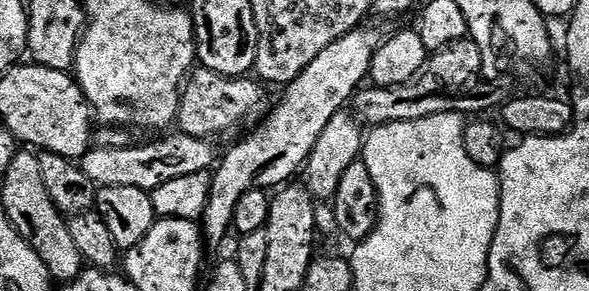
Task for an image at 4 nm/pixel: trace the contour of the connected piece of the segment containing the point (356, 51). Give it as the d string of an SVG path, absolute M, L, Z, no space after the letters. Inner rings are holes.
M352 30L344 37L337 39L332 45L328 45L328 49L324 49L324 53L320 53L320 57L316 57L316 61L312 61L312 65L308 65L308 69L304 69L304 73L300 73L300 77L296 77L288 84L283 90L286 92L283 93L282 100L279 101L275 109L273 106L273 109L263 118L262 122L251 130L254 132L247 139L236 144L223 159L221 156L220 162L212 171L208 205L200 220L202 238L207 248L220 246L225 241L226 234L231 234L236 205L240 205L244 193L259 189L271 189L270 187L274 187L273 189L281 188L293 180L290 178L297 171L299 174L305 168L306 159L312 153L316 141L320 141L320 133L324 133L324 125L328 125L328 121L332 121L332 117L339 115L345 108L342 106L345 103L347 106L353 100L359 88L367 82L372 57L380 42L380 35L377 35L374 31L362 30Z

